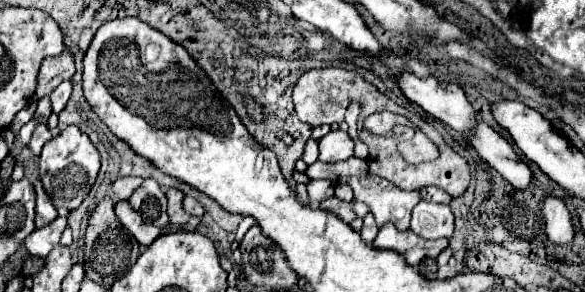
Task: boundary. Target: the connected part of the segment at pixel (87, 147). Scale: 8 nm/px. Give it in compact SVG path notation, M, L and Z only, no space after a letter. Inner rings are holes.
M76 125L66 127L58 137L50 139L40 153L40 179L42 185L52 199L56 209L72 211L82 205L86 195L90 193L100 171L100 153L92 145L90 137L82 133Z

